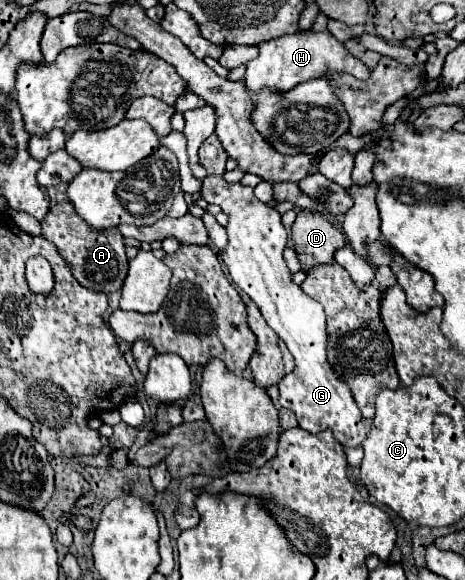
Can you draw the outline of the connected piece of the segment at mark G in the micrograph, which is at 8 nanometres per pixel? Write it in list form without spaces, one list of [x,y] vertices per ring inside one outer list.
[[[207,175],[203,179],[201,197],[207,203],[217,203],[223,213],[229,215],[229,223],[225,227],[229,243],[221,257],[233,283],[255,301],[267,325],[277,331],[295,357],[295,369],[281,379],[279,403],[295,413],[301,429],[313,435],[329,429],[341,445],[359,447],[367,435],[361,423],[363,417],[347,383],[335,375],[327,361],[325,311],[291,281],[291,273],[283,261],[287,231],[281,223],[281,213],[275,207],[261,203],[253,195],[253,187],[243,187],[239,183],[227,185],[225,179],[217,175]]]

